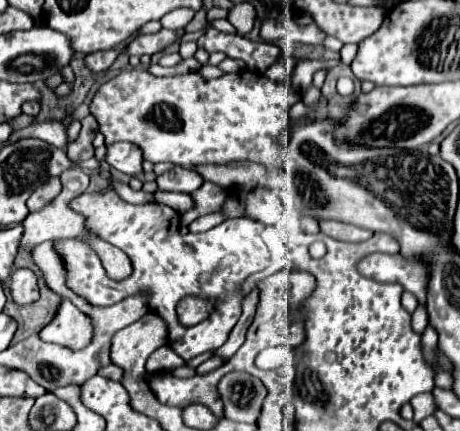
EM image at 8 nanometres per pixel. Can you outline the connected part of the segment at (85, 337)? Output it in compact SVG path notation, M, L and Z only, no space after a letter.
M68 299L60 303L54 319L40 331L42 341L58 343L70 349L86 347L92 341L92 335L94 335L92 319Z

